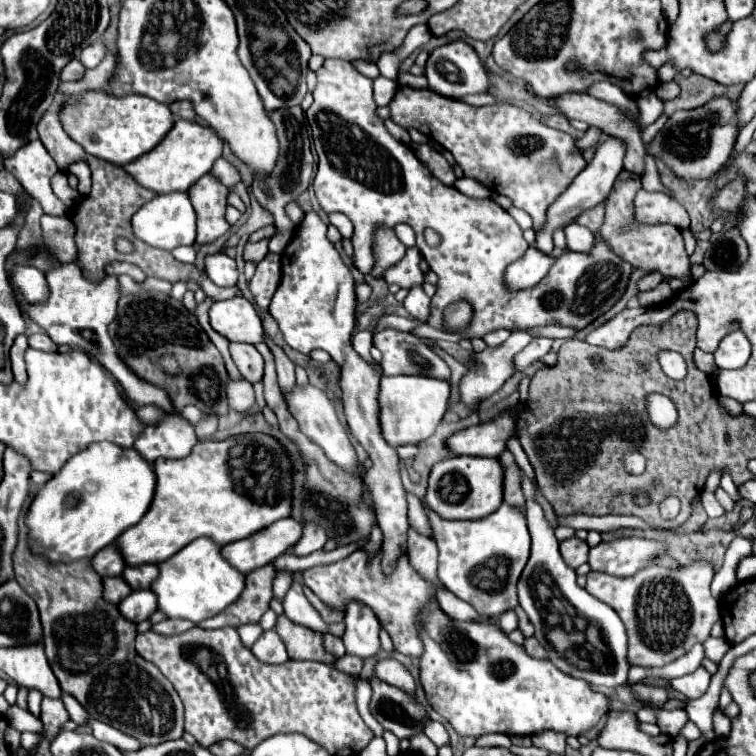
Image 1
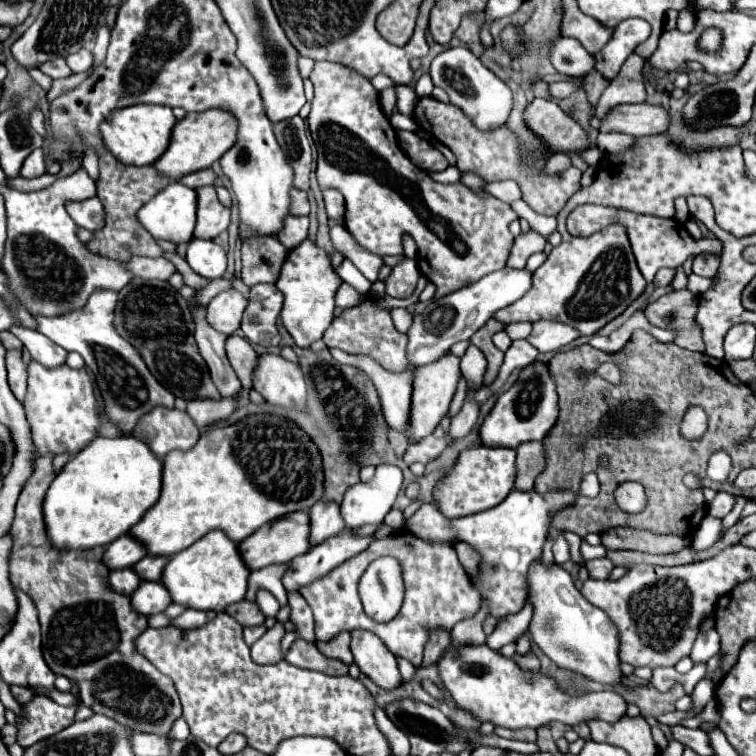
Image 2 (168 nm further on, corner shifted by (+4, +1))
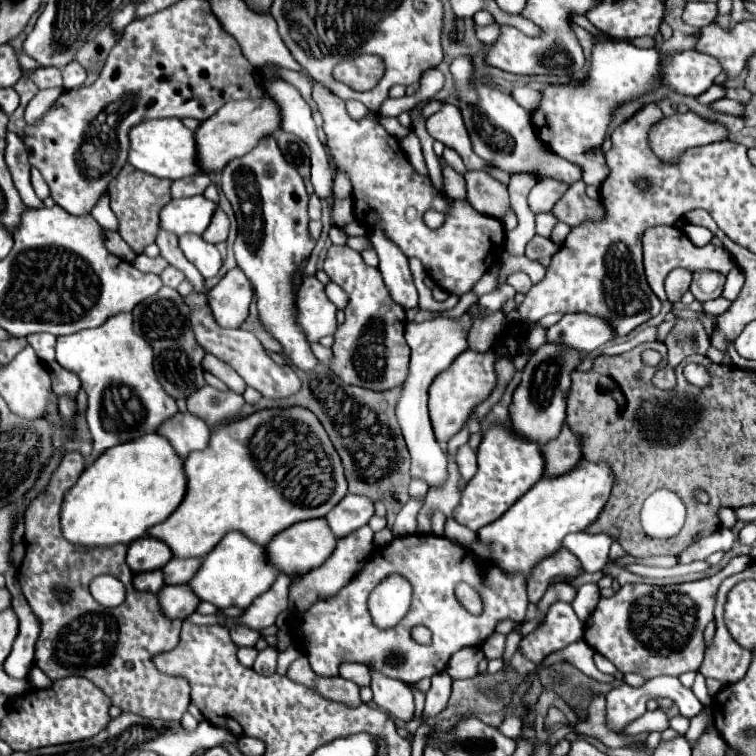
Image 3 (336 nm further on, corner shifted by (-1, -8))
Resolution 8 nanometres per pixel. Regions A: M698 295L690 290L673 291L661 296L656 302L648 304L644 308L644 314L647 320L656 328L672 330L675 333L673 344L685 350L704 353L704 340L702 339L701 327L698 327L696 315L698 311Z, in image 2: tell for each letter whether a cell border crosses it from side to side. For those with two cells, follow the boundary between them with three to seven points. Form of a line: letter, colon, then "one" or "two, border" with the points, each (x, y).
A: one

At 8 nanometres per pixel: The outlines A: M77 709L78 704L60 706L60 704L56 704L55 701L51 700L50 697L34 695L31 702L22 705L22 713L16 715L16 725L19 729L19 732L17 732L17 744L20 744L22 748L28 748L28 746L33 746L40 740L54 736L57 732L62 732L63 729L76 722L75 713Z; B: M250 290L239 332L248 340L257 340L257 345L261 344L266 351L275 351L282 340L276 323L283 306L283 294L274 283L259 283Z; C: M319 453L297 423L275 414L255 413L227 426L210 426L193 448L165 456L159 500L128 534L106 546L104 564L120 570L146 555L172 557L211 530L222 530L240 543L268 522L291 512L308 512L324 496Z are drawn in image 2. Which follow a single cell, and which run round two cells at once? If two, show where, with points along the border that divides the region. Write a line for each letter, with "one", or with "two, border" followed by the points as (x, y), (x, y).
A: one
B: one
C: two, border (129, 533), (134, 535), (144, 545), (148, 554)

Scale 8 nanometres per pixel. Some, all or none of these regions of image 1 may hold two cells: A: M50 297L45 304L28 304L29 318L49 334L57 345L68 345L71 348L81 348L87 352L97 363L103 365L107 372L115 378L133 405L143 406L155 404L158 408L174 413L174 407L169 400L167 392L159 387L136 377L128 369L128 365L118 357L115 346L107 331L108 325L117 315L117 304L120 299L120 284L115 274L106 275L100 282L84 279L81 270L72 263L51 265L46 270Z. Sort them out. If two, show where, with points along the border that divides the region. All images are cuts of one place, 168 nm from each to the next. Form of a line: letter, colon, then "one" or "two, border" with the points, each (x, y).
A: one

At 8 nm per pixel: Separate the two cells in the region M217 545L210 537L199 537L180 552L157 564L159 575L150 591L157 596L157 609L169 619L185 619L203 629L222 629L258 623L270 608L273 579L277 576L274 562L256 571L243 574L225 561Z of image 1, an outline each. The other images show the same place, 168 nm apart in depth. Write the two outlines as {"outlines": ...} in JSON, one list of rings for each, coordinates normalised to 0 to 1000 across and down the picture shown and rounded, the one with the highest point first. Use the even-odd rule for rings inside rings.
{"outlines":[[[[263,710],[238,730],[208,746],[210,761],[198,782],[208,788],[208,806],[224,819],[245,819],[263,825],[271,819],[296,810],[323,783],[324,762],[298,742],[287,721],[278,710]]],[[[362,743],[354,745],[324,762],[323,783],[315,794],[303,800],[296,810],[261,825],[269,832],[294,832],[341,824],[351,808],[357,804],[361,784],[361,766],[366,762]]]]}

